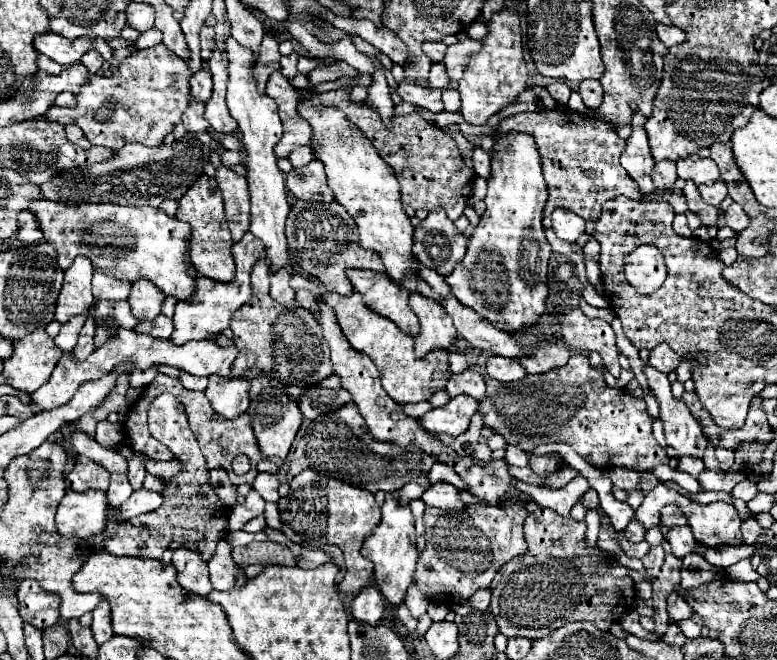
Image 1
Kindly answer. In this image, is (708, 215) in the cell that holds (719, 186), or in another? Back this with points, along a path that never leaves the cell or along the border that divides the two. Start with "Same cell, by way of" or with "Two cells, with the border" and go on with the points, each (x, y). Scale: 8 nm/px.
Two cells, with the border (698, 186), (698, 190), (700, 191), (701, 197), (705, 200), (705, 203), (708, 203), (709, 205), (712, 205), (713, 207), (716, 207), (719, 210)

